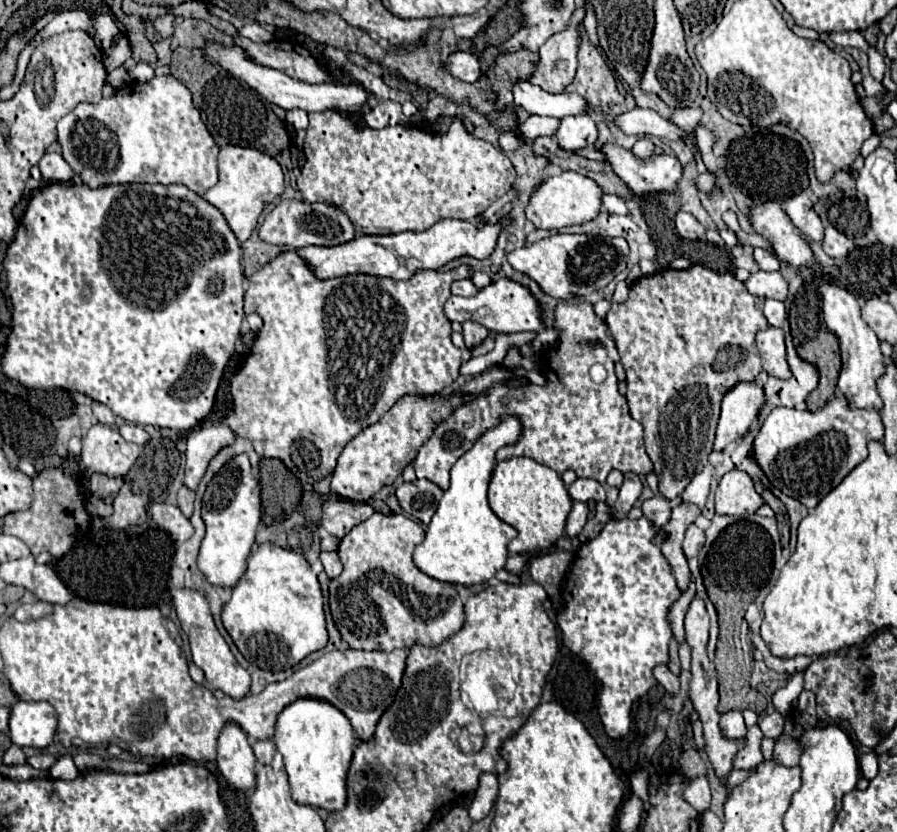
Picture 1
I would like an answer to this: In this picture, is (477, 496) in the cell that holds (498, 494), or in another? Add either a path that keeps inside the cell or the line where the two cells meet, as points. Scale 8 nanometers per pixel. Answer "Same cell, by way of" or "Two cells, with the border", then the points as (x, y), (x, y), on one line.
Two cells, with the border (496, 461), (496, 466), (488, 485), (488, 503), (491, 510), (503, 522), (517, 530), (517, 537), (509, 542), (508, 553)

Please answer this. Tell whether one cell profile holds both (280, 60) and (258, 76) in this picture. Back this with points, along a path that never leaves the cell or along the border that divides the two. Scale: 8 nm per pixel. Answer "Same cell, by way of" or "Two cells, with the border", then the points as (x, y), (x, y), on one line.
Two cells, with the border (236, 44), (246, 51), (247, 58), (254, 60), (261, 66), (280, 70), (291, 78), (312, 84)

